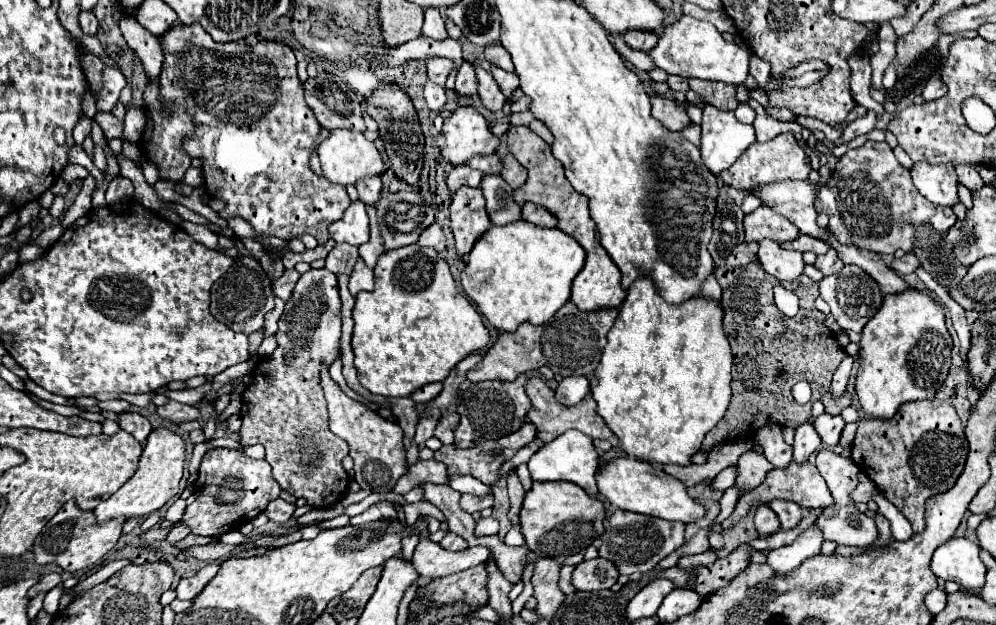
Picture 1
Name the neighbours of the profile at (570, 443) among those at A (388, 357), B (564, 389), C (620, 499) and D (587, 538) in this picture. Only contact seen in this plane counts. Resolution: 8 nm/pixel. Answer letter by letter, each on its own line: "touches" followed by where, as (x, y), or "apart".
A: apart
B: apart
C: touches (596, 479)
D: touches (568, 481)

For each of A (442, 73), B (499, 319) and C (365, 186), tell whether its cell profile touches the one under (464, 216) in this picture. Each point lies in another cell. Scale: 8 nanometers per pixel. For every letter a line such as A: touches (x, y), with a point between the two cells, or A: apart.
A: apart
B: touches (477, 239)
C: apart

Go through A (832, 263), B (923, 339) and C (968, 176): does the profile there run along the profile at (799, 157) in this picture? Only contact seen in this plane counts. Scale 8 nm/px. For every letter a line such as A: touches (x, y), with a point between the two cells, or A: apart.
A: apart
B: apart
C: apart

